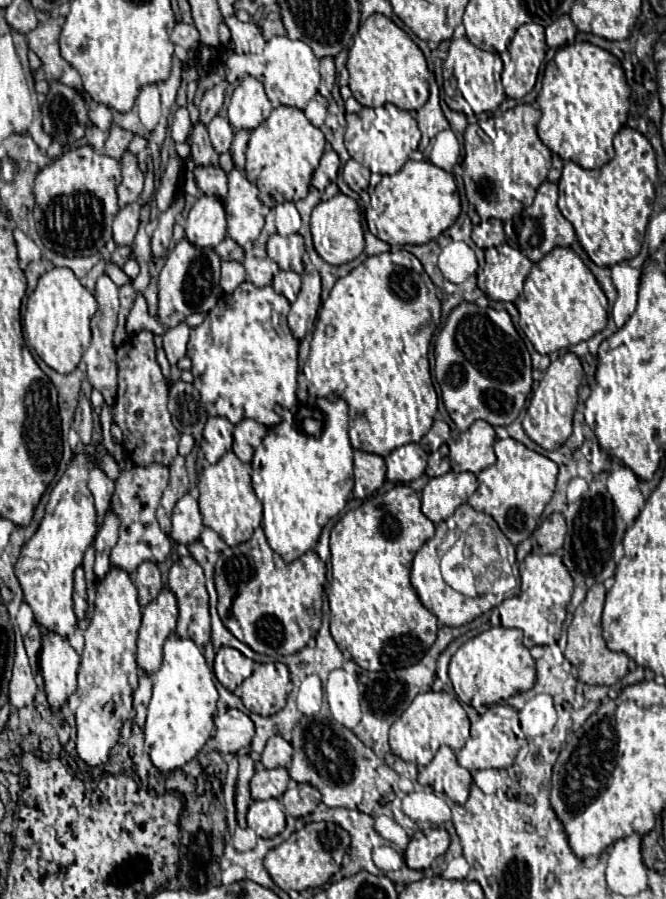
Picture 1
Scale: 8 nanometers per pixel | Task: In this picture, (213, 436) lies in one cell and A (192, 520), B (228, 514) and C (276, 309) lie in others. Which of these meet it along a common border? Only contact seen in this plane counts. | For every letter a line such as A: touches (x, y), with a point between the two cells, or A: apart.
A: apart
B: touches (219, 458)
C: touches (224, 418)

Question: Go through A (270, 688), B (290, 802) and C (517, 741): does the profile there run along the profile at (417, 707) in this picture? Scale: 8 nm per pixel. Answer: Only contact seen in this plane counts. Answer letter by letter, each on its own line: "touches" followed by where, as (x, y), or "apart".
A: apart
B: apart
C: touches (466, 739)

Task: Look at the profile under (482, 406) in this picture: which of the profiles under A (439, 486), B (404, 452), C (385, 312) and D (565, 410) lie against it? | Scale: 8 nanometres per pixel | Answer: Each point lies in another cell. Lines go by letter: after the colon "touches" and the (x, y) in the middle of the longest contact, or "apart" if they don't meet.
A: apart
B: apart
C: touches (433, 340)
D: touches (528, 397)

